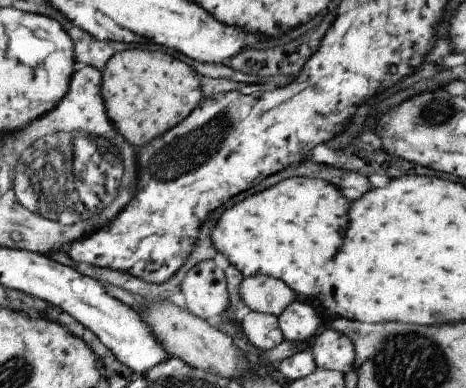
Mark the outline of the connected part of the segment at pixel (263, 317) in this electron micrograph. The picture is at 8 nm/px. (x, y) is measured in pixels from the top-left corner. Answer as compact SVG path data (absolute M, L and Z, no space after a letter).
M244 311L240 315L243 337L257 349L270 350L284 340L278 326L278 317L256 311Z

